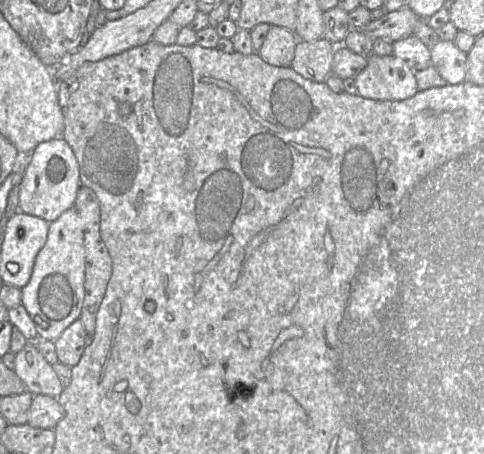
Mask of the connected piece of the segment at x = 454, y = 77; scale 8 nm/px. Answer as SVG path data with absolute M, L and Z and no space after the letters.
M440 40L431 48L431 65L448 84L467 81L467 54L453 41Z

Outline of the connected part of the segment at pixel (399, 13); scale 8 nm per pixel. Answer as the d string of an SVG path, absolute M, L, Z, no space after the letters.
M408 6L390 11L379 19L371 20L359 28L371 39L382 38L391 42L413 35L414 27L420 17Z

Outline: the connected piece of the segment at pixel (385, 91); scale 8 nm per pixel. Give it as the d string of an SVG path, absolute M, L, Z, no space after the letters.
M371 54L367 66L355 77L358 95L375 100L405 100L419 90L412 69L394 55Z

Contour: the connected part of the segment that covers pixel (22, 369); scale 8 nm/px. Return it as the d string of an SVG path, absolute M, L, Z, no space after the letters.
M28 342L16 353L14 371L25 384L26 390L33 395L58 397L63 391L53 366L46 361L34 342Z

